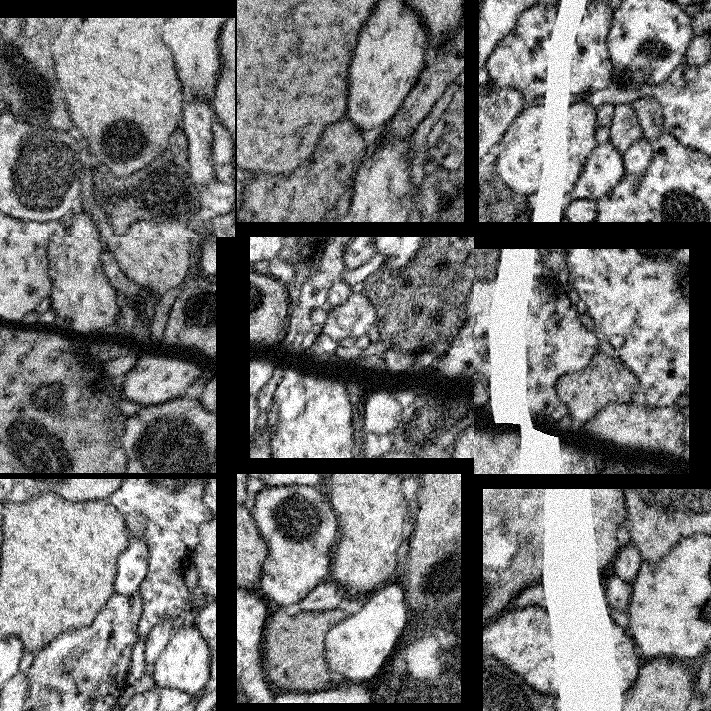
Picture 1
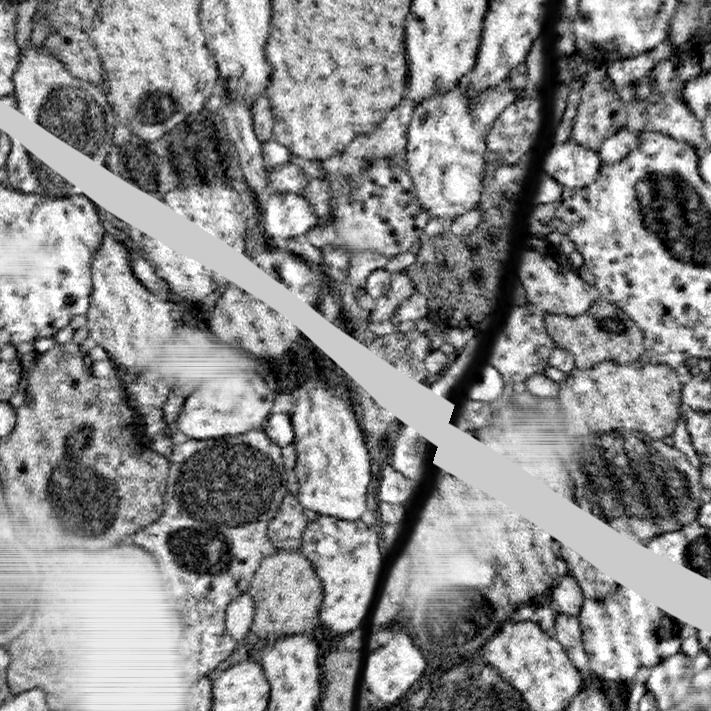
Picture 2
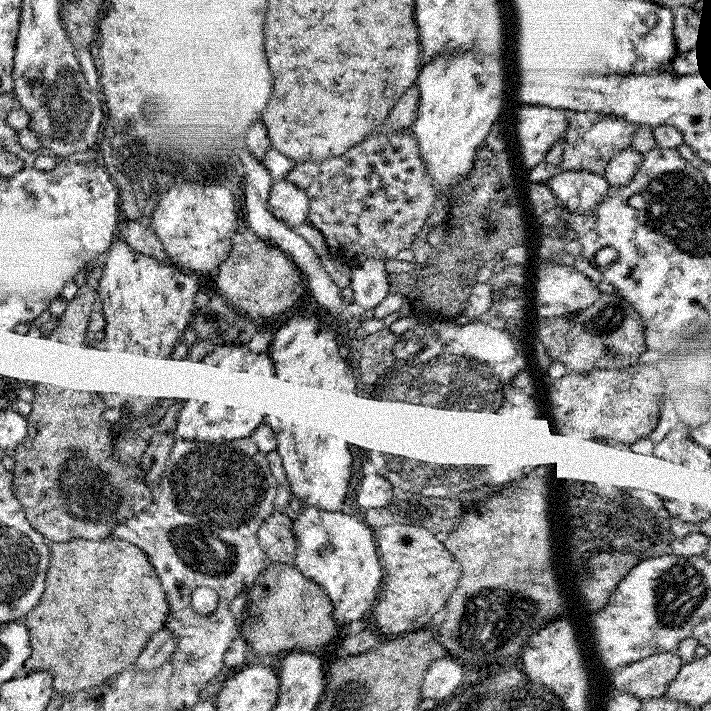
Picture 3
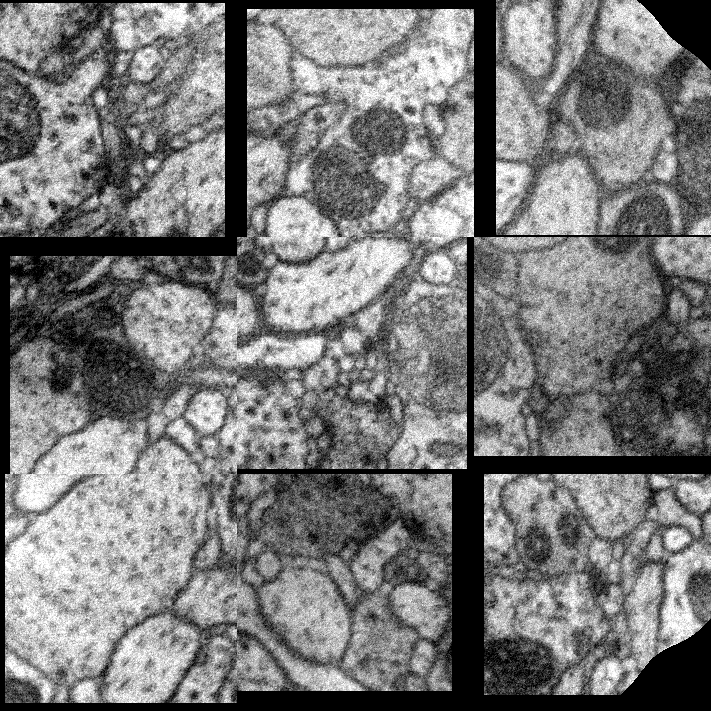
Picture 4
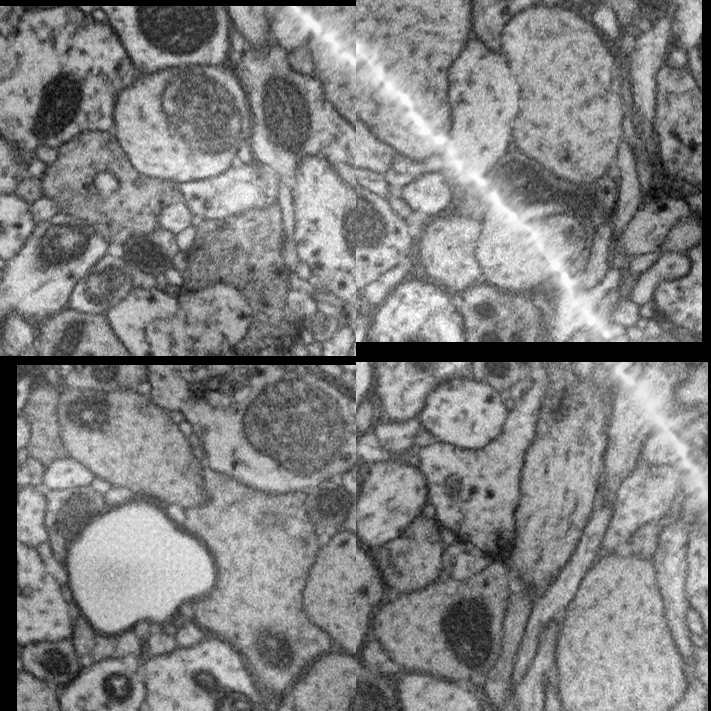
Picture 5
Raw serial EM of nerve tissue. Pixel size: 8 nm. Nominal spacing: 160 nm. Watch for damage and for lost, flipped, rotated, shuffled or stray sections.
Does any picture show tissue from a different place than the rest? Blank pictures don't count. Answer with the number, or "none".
none

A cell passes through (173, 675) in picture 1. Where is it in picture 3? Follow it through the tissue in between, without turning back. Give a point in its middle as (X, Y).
(244, 702)

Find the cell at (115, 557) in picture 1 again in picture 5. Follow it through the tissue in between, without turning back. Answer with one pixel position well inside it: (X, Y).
(614, 663)

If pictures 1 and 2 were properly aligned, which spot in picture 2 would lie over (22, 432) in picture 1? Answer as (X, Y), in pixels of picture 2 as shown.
(65, 476)

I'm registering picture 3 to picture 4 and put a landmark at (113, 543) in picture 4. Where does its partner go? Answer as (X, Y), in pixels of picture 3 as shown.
(337, 30)

